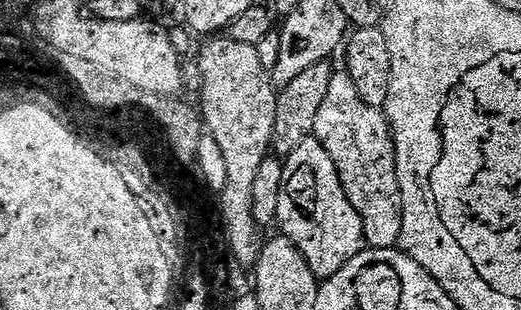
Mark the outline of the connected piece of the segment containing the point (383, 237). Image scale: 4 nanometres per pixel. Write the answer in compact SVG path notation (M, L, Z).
M334 71L313 134L316 139L320 139L331 158L348 201L363 222L366 245L370 248L389 249L396 247L401 237L400 207L388 194L396 179L397 163L389 121L384 111L377 109L376 112L369 104L372 103L360 98L348 72Z

